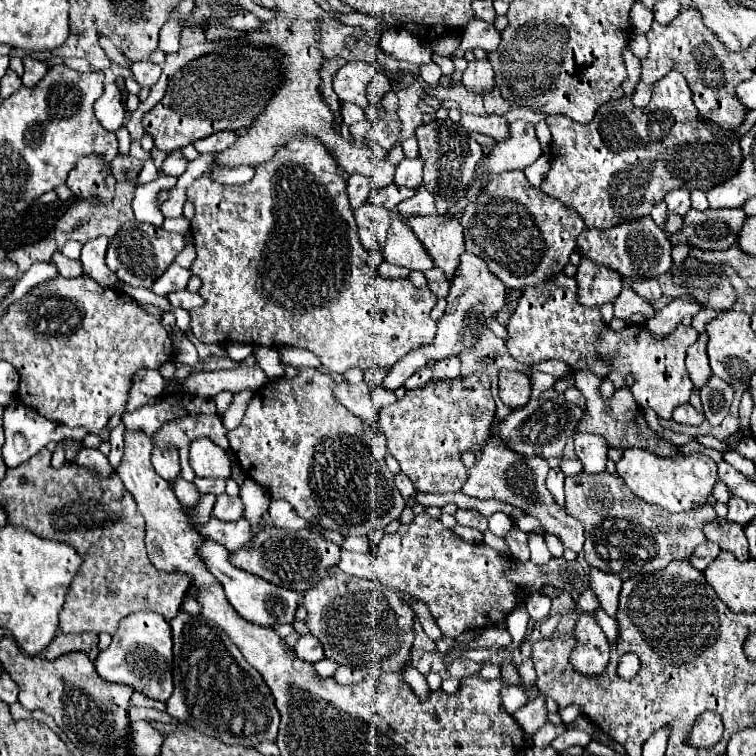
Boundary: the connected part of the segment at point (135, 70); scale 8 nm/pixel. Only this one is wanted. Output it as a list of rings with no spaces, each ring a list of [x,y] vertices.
[[[134,62],[130,66],[132,74],[134,74],[134,80],[140,84],[140,86],[154,86],[156,80],[160,78],[160,72],[162,68],[158,64],[152,64],[152,62]]]

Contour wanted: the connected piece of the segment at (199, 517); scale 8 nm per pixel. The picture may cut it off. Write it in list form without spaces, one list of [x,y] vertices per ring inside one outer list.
[[[202,494],[202,498],[200,498],[198,506],[194,508],[194,512],[196,512],[196,522],[198,522],[198,524],[206,522],[206,520],[212,516],[214,500],[216,500],[216,496],[212,496],[212,494]]]

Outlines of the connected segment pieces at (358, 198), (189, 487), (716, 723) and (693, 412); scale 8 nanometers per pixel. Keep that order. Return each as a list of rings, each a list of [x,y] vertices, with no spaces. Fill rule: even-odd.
[[[352,174],[348,180],[348,198],[350,198],[350,206],[358,208],[366,202],[368,194],[372,190],[372,180],[364,174]]]
[[[178,478],[172,484],[172,490],[174,490],[176,498],[180,500],[180,504],[184,504],[186,508],[192,508],[192,504],[196,504],[196,496],[200,496],[200,492],[196,490],[196,486],[192,482],[182,480],[182,478]]]
[[[704,712],[694,724],[690,740],[696,746],[714,746],[714,742],[722,738],[722,730],[724,726],[722,726],[720,716],[716,716],[714,712]]]
[[[690,402],[678,406],[674,410],[674,422],[680,422],[680,424],[692,424],[692,426],[700,426],[704,422],[704,416],[702,412],[698,412]]]

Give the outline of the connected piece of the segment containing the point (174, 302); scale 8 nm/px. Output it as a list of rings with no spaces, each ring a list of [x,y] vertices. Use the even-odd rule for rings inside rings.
[[[188,290],[172,292],[166,298],[168,298],[168,302],[170,302],[172,308],[184,308],[184,310],[194,310],[194,308],[198,308],[198,306],[204,304],[204,300],[202,300],[200,294],[192,294]]]

